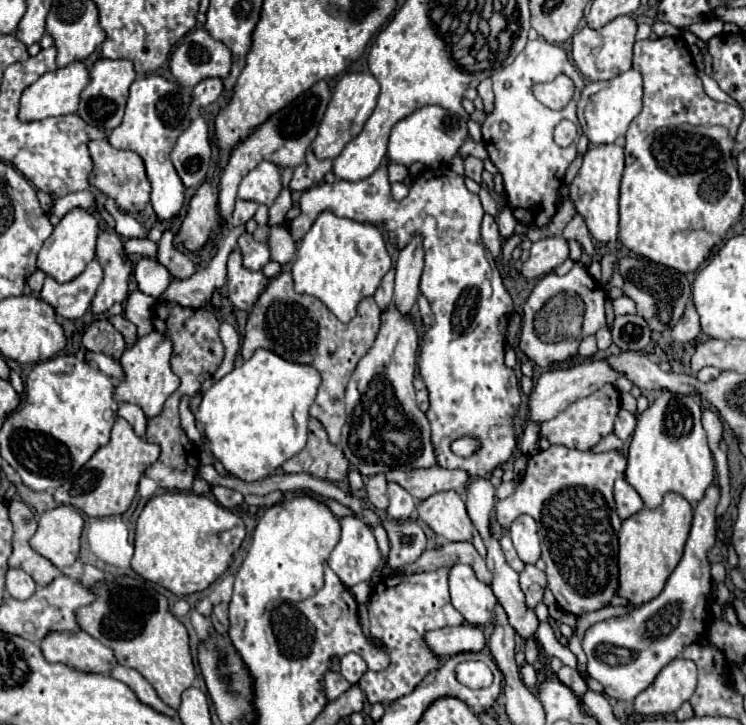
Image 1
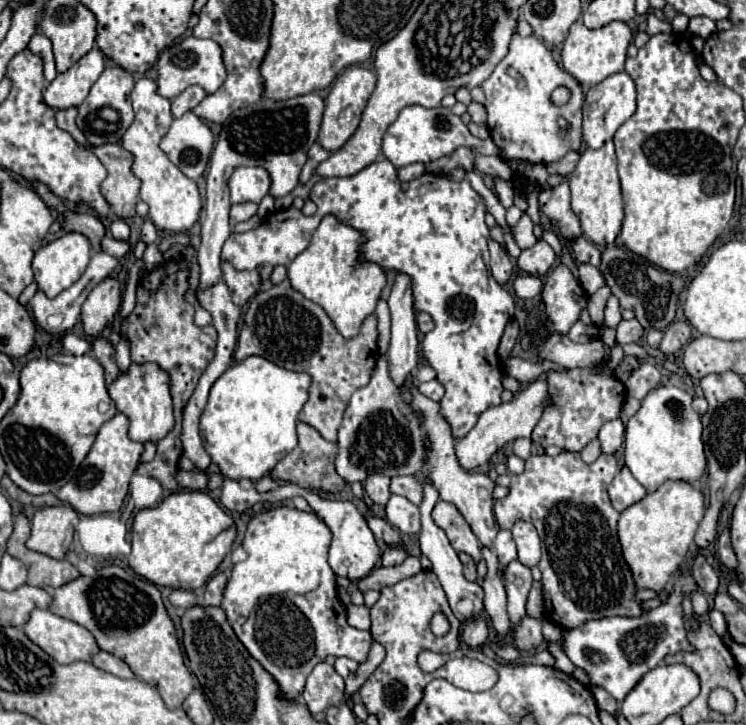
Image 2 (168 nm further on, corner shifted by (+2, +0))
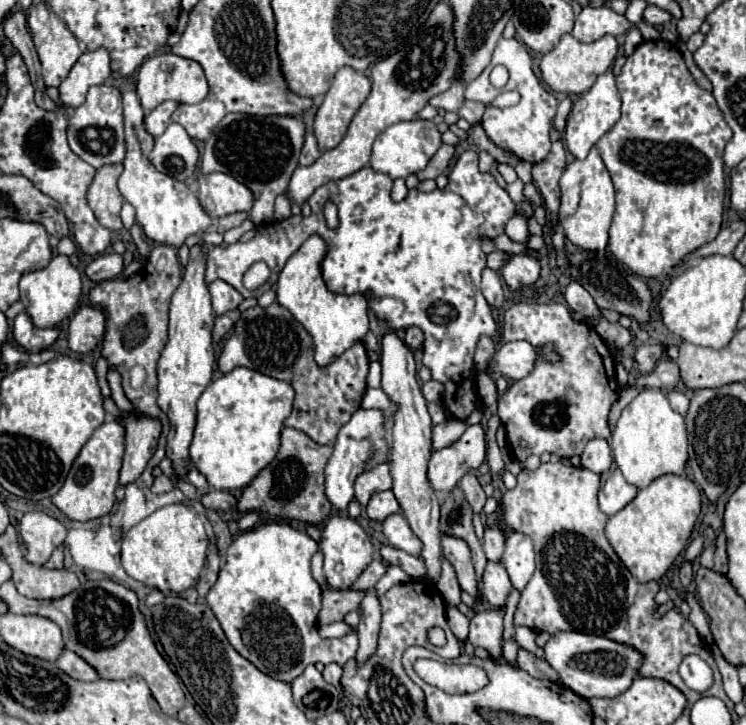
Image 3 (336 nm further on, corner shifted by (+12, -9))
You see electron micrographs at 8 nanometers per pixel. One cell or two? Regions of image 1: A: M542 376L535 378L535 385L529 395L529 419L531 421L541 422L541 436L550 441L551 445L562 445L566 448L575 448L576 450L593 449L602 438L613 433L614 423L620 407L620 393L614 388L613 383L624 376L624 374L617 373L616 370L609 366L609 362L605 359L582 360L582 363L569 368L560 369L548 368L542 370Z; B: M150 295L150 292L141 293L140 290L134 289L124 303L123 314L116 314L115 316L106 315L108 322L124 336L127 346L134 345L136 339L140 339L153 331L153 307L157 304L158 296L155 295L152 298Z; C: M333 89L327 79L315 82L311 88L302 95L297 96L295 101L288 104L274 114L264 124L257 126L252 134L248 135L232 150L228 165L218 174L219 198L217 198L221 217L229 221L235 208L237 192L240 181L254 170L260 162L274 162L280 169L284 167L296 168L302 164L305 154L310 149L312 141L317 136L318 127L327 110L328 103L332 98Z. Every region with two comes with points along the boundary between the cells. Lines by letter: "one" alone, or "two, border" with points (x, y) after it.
A: two, border (612, 384), (604, 383), (592, 393), (579, 397), (553, 417), (541, 423)
B: two, border (122, 315), (135, 328), (137, 338)
C: one

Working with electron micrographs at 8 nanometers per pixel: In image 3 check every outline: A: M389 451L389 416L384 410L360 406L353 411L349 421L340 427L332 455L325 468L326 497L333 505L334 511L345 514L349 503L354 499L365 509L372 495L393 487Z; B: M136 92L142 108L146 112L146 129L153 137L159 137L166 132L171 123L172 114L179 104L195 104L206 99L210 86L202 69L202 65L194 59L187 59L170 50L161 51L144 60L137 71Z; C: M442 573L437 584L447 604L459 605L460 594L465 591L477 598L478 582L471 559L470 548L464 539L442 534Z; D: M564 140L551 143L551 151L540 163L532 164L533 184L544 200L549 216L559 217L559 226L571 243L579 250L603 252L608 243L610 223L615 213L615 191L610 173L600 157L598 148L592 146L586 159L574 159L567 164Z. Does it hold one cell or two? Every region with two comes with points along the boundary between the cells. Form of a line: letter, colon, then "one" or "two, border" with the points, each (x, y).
A: two, border (388, 463), (380, 463), (361, 473), (355, 479), (353, 482), (355, 498)
B: two, border (179, 103), (173, 99), (166, 99), (147, 114)
C: two, border (443, 558), (453, 567), (457, 583), (462, 591)
D: two, border (567, 164), (558, 181), (560, 203), (557, 215)

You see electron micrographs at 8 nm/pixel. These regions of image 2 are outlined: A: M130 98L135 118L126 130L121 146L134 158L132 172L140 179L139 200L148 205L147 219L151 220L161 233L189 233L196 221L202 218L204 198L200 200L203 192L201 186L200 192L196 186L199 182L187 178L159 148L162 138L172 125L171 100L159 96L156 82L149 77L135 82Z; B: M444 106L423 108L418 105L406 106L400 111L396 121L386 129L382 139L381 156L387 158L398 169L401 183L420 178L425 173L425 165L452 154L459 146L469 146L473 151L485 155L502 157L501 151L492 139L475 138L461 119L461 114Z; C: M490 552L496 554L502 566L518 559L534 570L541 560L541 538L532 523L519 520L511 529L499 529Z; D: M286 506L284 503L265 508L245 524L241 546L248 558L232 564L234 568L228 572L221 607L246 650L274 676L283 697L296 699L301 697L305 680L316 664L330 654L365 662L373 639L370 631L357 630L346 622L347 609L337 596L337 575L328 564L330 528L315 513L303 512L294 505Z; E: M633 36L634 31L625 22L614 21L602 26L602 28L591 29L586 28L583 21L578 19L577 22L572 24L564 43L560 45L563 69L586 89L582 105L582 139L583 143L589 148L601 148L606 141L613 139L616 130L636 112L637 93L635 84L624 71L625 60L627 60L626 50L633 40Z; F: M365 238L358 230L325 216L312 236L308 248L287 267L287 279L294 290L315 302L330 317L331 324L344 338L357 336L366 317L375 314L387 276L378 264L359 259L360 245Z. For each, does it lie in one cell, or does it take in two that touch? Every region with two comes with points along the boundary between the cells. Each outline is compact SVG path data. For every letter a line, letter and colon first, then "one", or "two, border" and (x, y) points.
A: one
B: two, border (425, 164), (423, 162), (415, 162), (403, 165), (398, 169)
C: two, border (511, 529), (515, 544), (518, 558)
D: one
E: two, border (623, 71), (610, 73), (598, 83), (585, 88)
F: one

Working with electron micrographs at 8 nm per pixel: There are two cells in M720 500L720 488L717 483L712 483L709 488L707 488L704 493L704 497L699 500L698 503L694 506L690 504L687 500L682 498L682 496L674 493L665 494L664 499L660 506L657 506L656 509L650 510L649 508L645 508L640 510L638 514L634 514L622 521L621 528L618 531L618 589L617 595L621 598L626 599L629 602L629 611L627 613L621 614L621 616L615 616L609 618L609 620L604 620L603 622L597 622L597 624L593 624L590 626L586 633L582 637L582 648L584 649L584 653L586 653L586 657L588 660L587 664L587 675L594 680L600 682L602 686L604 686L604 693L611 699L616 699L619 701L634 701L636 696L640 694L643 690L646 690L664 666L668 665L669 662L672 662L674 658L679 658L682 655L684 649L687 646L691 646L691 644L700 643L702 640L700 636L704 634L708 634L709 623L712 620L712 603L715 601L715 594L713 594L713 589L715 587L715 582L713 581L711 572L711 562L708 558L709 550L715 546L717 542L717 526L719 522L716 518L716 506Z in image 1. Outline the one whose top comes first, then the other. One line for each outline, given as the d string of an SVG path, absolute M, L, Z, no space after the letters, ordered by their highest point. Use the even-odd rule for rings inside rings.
M712 483L704 497L693 507L691 533L684 545L683 556L661 590L650 602L630 608L627 613L597 622L582 637L582 648L588 660L587 675L604 686L611 699L634 701L646 690L664 666L679 658L691 644L700 643L700 636L708 634L712 620L712 603L715 601L709 550L717 542L716 506L720 488Z
M674 493L665 494L660 506L650 510L645 508L638 514L634 514L622 521L618 531L618 589L617 595L629 602L629 607L641 606L645 602L650 602L664 589L668 577L678 566L686 545L688 535L691 533L691 523L693 518L693 504L690 504L682 496Z

